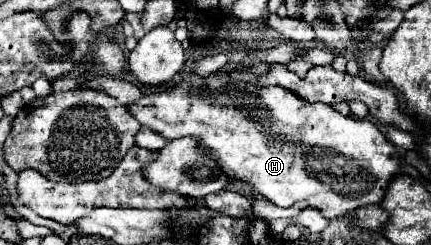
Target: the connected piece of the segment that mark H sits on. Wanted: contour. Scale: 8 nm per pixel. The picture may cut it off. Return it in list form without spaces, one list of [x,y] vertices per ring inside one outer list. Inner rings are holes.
[[[192,74],[170,92],[144,94],[130,106],[130,114],[142,126],[156,130],[168,140],[182,136],[198,138],[200,146],[206,148],[206,154],[216,160],[230,178],[252,184],[256,192],[272,204],[288,208],[294,202],[304,200],[312,208],[318,208],[324,218],[338,218],[354,208],[380,204],[390,180],[402,174],[400,150],[378,130],[374,122],[342,116],[328,104],[308,104],[284,88],[258,88],[250,82],[236,80],[230,74],[220,78],[200,78]]]

